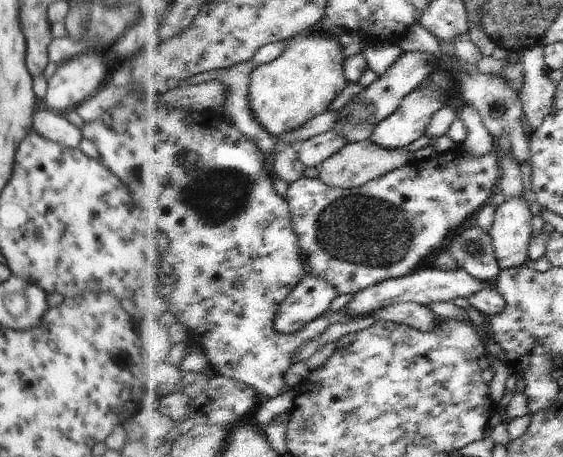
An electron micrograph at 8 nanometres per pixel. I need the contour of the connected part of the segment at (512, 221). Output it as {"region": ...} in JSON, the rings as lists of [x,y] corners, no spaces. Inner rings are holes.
{"region":[[[516,195],[508,196],[507,201],[501,204],[496,211],[496,221],[491,235],[497,250],[499,265],[503,270],[523,267],[523,265],[531,263],[529,250],[535,237],[534,217],[529,201]]]}

